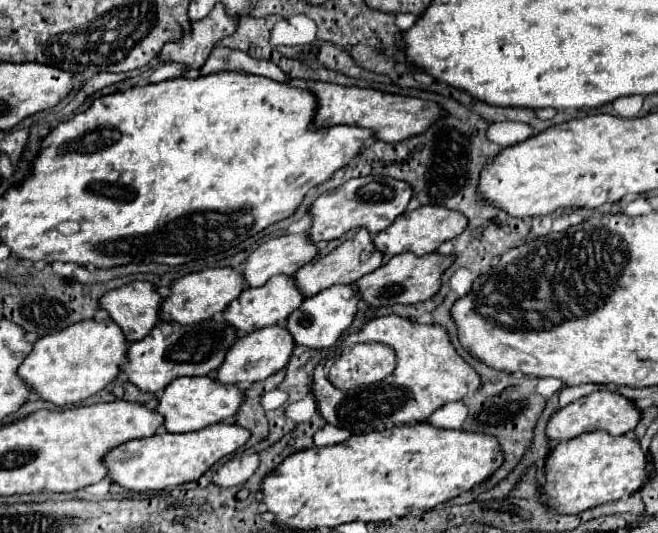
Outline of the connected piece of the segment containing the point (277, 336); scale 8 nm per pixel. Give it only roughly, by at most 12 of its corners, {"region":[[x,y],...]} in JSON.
{"region":[[284,326],[240,338],[216,378],[266,380],[288,364],[296,344]]}

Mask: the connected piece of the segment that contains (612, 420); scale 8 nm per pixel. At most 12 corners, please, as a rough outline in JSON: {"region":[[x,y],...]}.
{"region":[[598,390],[564,406],[546,434],[556,442],[584,432],[632,432],[632,400]]}

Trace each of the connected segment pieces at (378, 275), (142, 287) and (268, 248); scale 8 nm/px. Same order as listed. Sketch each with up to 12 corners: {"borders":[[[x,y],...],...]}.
{"borders":[[[398,254],[356,286],[372,306],[438,294],[454,256]],[[130,282],[100,298],[130,342],[158,324],[162,296]],[[302,234],[260,244],[242,264],[248,286],[294,274],[318,256]]]}

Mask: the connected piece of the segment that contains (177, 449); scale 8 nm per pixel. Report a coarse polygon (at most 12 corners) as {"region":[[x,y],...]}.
{"region":[[214,424],[130,440],[104,456],[128,490],[198,480],[250,432]]}

